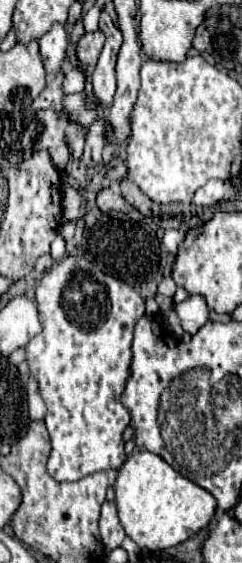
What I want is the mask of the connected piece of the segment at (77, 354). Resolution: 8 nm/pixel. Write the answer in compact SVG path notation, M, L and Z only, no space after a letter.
M69 255L45 271L35 291L35 303L43 331L31 339L27 363L47 405L45 425L53 445L47 463L49 475L57 481L77 481L101 469L119 469L125 461L121 435L131 419L119 397L129 377L133 329L145 315L145 301L127 283L99 271L95 263Z

